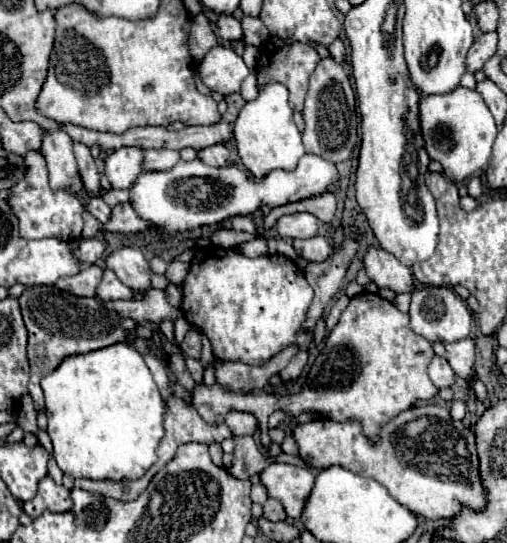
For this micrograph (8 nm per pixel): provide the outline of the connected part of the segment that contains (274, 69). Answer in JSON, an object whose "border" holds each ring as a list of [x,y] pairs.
{"border":[[[271,37],[259,49],[259,61],[257,61],[257,67],[255,67],[259,87],[265,87],[267,83],[283,83],[289,89],[289,105],[291,105],[291,109],[293,111],[303,111],[303,101],[305,101],[305,95],[307,95],[309,78],[320,59],[319,54],[311,45],[287,43],[281,37]]]}

